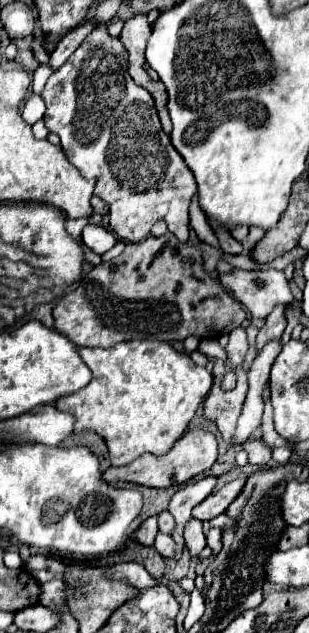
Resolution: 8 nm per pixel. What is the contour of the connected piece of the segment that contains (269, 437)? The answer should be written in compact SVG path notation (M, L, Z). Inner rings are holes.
M270 400L265 401L264 418L262 418L262 440L270 446L270 448L278 448L278 446L288 446L288 442L274 430L272 426L272 404Z

